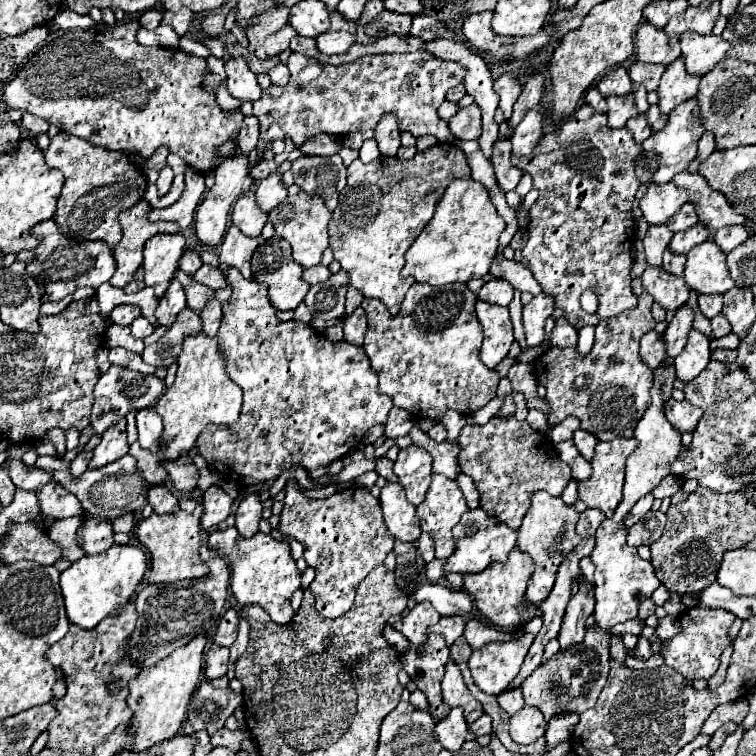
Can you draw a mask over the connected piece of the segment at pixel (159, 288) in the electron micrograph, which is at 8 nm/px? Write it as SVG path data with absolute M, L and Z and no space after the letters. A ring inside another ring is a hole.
M156 234L144 244L144 284L152 286L162 296L178 268L178 260L184 252L182 234Z

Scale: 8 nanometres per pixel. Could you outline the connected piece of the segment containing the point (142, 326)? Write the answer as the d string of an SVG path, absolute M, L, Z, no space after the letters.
M140 316L140 318L136 318L136 320L130 324L130 330L132 330L132 336L134 336L134 338L144 340L146 336L150 336L150 334L154 332L154 326L152 326L144 316Z

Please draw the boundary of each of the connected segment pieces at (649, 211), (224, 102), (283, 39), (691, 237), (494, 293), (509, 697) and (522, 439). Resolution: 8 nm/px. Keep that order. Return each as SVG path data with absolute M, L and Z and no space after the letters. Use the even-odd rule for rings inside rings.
M674 182L650 184L644 198L640 200L640 210L644 220L652 224L666 224L686 202L686 192L682 192Z
M226 80L218 84L218 90L216 90L216 100L218 100L220 108L224 108L224 110L240 108L240 100L238 100L238 98L234 98L234 96L228 92L228 84L226 84Z
M286 24L284 28L280 28L278 32L274 32L272 36L268 36L260 46L256 46L256 50L254 50L254 54L262 60L262 58L266 58L266 56L276 56L276 54L280 54L282 50L286 50L288 48L288 44L290 44L290 40L296 36L296 30L290 26L290 24Z
M696 224L688 230L682 230L682 232L676 232L668 244L668 250L672 250L674 254L686 254L692 246L708 240L710 232L704 224Z
M490 280L478 292L478 300L484 300L488 304L498 304L498 306L508 306L512 300L512 294L514 294L514 288L506 280Z
M510 688L510 690L502 692L502 694L498 694L498 704L506 714L518 712L524 706L524 698L522 698L520 688Z
M494 416L484 426L464 426L458 436L458 446L460 470L474 480L480 492L480 506L488 514L496 514L496 520L512 530L520 528L534 490L560 496L564 486L572 480L570 466L558 458L554 444L546 436L540 438L538 430L526 420L520 422L516 416Z

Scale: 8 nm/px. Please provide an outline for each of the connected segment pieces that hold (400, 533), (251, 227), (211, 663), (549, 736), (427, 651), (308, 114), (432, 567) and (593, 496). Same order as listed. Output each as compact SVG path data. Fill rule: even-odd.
M386 484L380 492L380 506L384 524L394 538L404 542L416 542L420 536L420 524L416 520L416 508L406 500L402 484Z
M248 190L244 196L240 196L240 200L236 200L234 210L232 210L232 224L236 228L240 228L240 232L244 232L244 236L258 238L266 220L268 220L268 214L260 212L260 208L256 208L252 190Z
M216 644L210 646L210 650L206 652L206 668L204 668L204 674L208 680L212 678L222 678L226 676L228 672L228 648L220 648Z
M572 714L572 716L560 716L556 720L552 720L552 724L548 724L548 730L544 734L546 738L546 744L548 744L548 750L556 744L560 744L562 740L568 740L570 734L572 734L572 728L578 720L578 714Z
M430 634L422 646L410 646L402 652L400 660L412 682L422 690L428 698L430 712L436 720L448 716L450 706L442 700L440 682L444 676L444 664L450 656L450 650L444 642L444 636Z
M408 52L408 54L376 54L362 56L350 64L320 64L316 58L308 58L304 54L292 54L288 58L290 82L286 86L270 86L262 98L254 102L254 116L260 120L260 140L264 140L266 130L272 124L278 124L284 134L294 142L294 146L302 146L308 138L316 134L336 134L346 136L352 132L374 130L382 118L382 114L394 114L400 130L408 130L414 138L420 136L436 136L440 142L452 142L454 136L448 130L448 122L438 116L440 104L446 100L446 92L454 88L464 76L466 68L452 60L436 58L428 52Z
M434 558L432 562L426 564L426 578L428 578L430 582L436 582L436 580L442 578L442 566L444 566L444 562L446 562L446 560Z
M614 438L614 440L610 440L610 442L598 442L596 444L596 454L594 454L594 458L592 458L592 468L594 468L594 472L592 472L592 476L586 480L586 482L580 482L578 484L578 496L580 496L580 500L588 506L588 508L596 508L598 504L602 506L602 502L616 502L614 504L614 510L616 510L616 506L620 504L620 500L622 500L622 486L624 486L624 462L626 462L626 458L628 458L628 454L632 452L636 448L636 438Z

